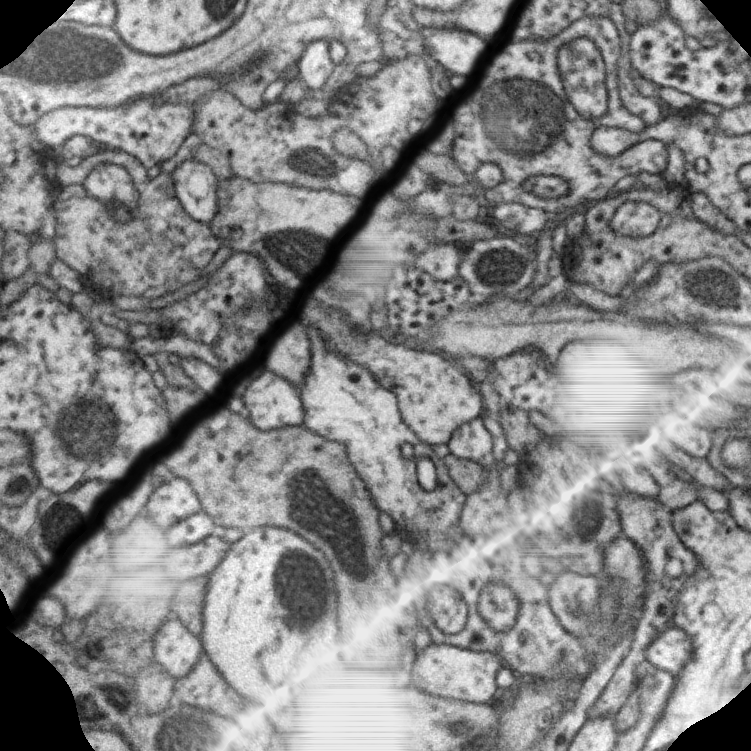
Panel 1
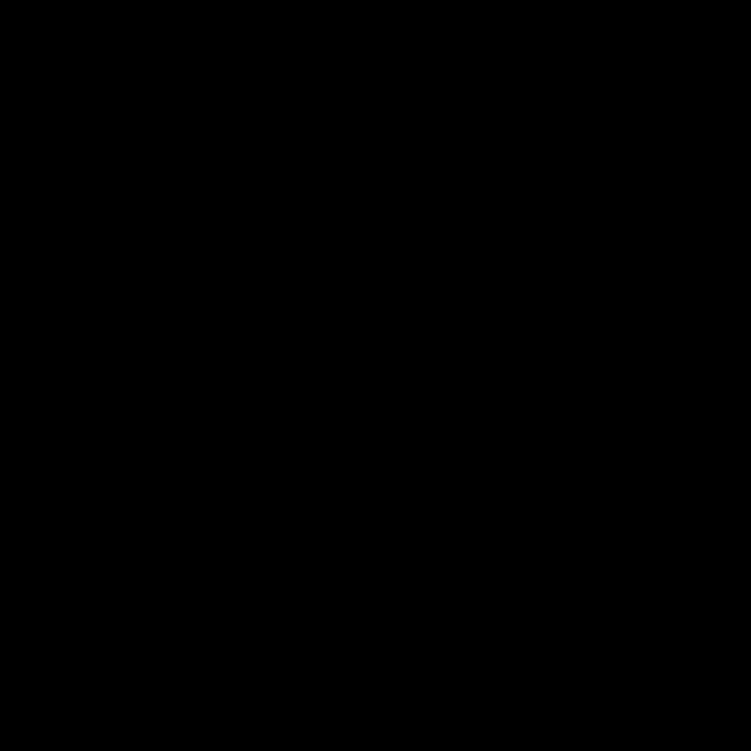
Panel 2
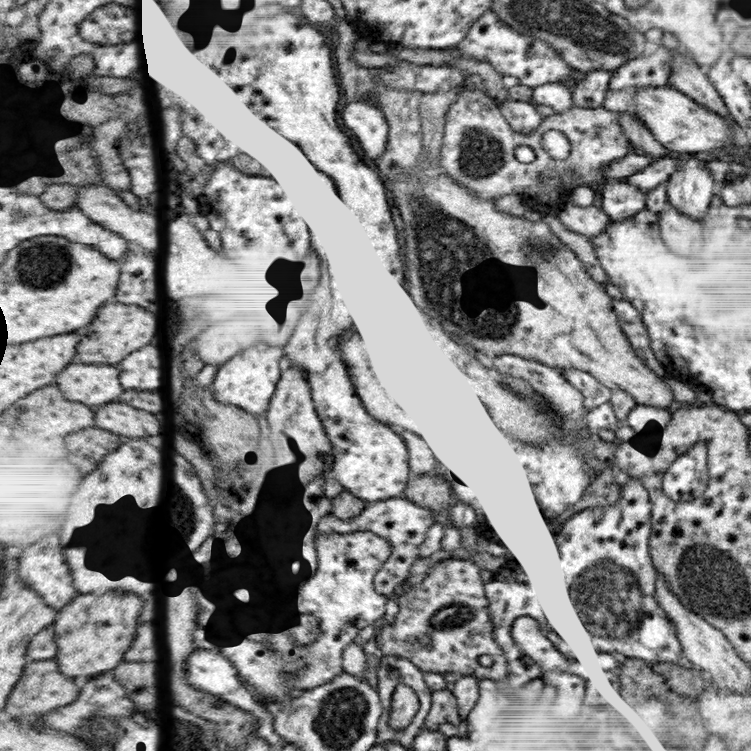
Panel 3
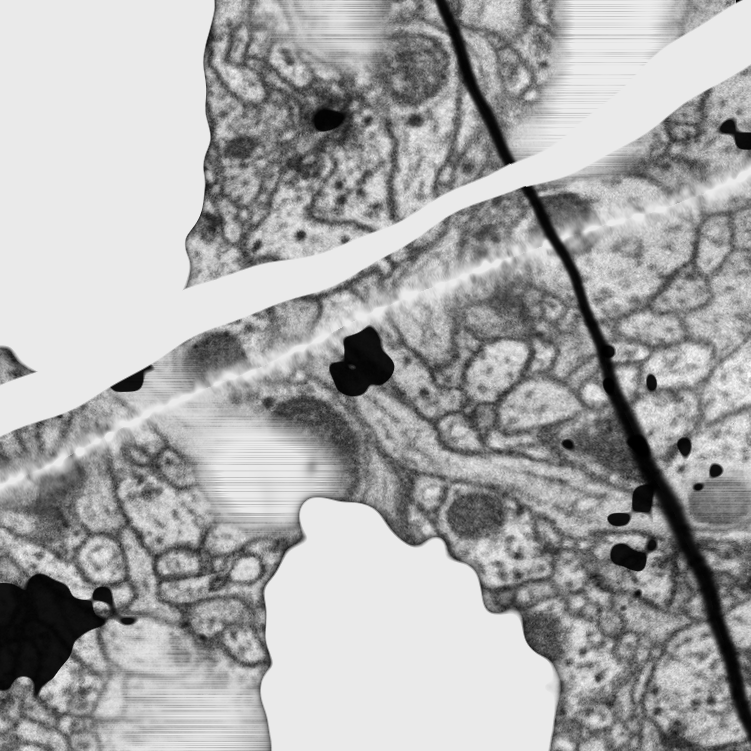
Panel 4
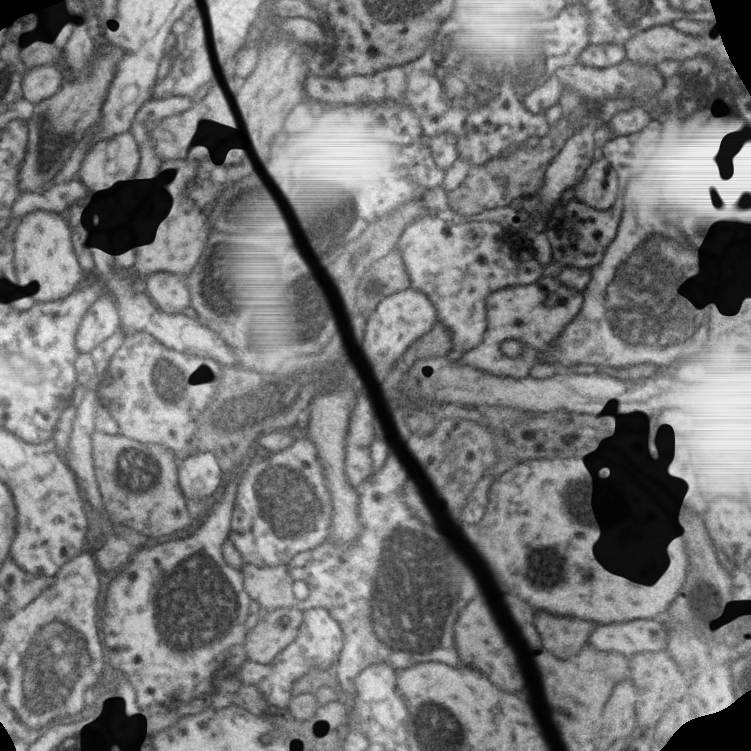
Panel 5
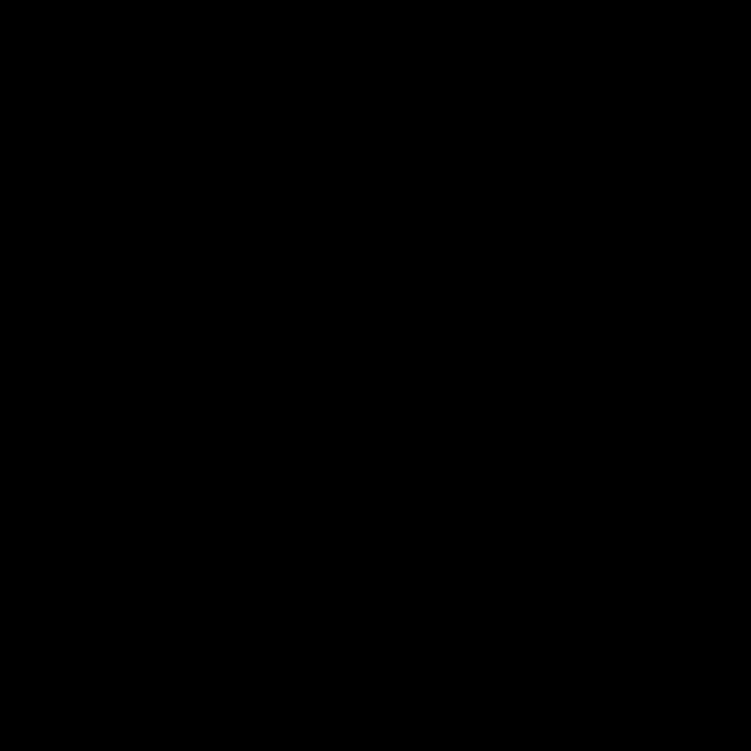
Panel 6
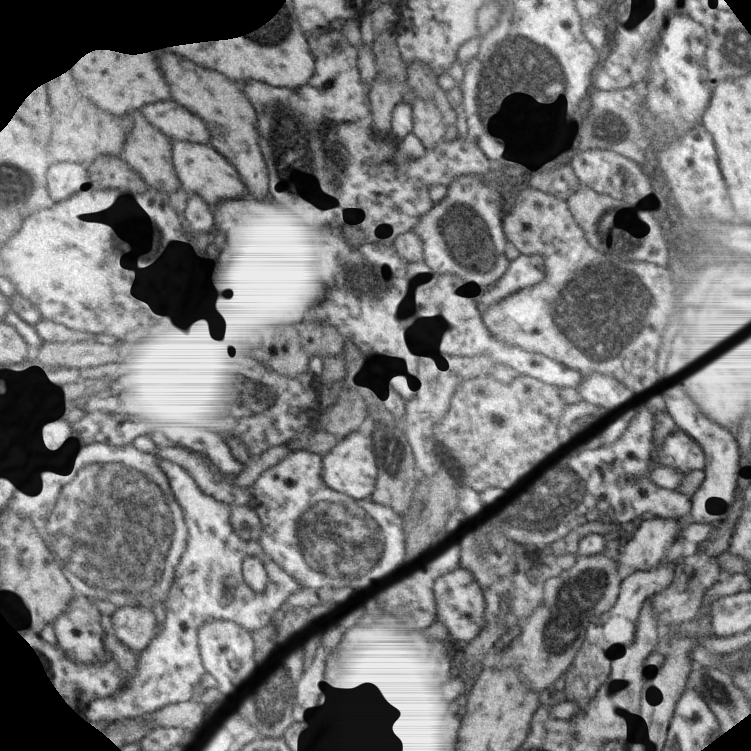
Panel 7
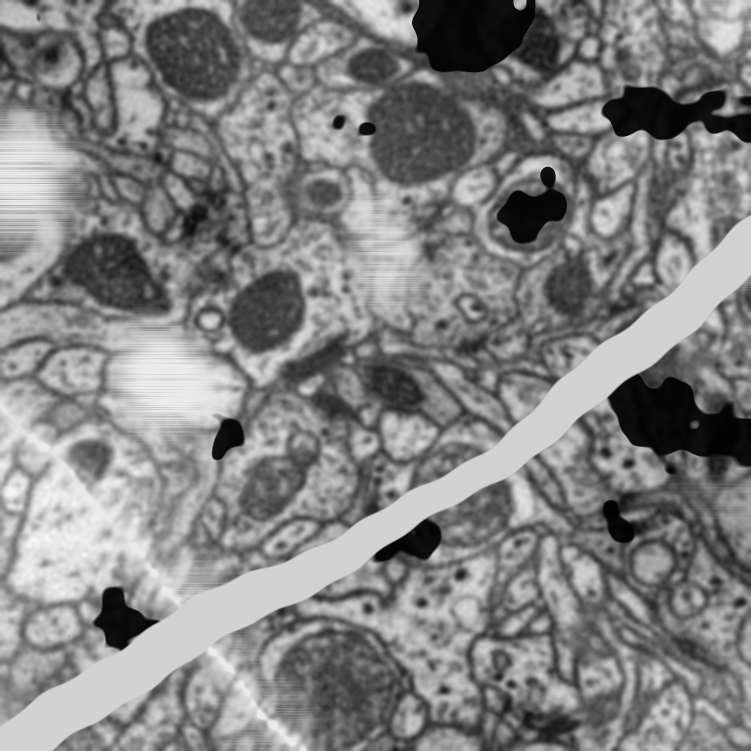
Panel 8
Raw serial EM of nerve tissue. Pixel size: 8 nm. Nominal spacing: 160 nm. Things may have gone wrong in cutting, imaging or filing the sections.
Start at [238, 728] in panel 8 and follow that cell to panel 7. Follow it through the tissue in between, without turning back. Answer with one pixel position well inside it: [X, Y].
[49, 438]

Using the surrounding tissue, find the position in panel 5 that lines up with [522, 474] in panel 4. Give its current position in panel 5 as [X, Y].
[348, 517]

